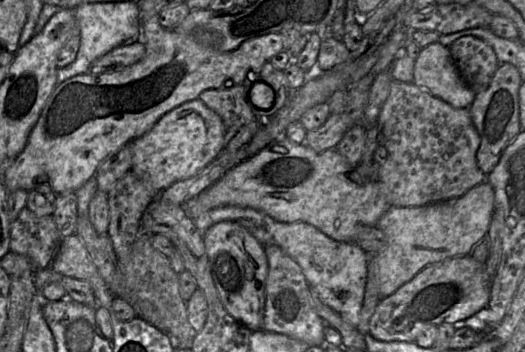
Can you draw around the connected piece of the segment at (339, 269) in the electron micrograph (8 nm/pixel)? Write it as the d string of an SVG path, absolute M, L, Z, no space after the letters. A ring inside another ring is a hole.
M227 205L214 208L193 221L202 235L212 225L228 221L246 228L263 246L279 246L298 263L309 286L317 292L321 301L337 311L350 325L358 326L367 283L367 259L366 252L356 244L336 241L304 222L279 222L262 211L248 207Z

